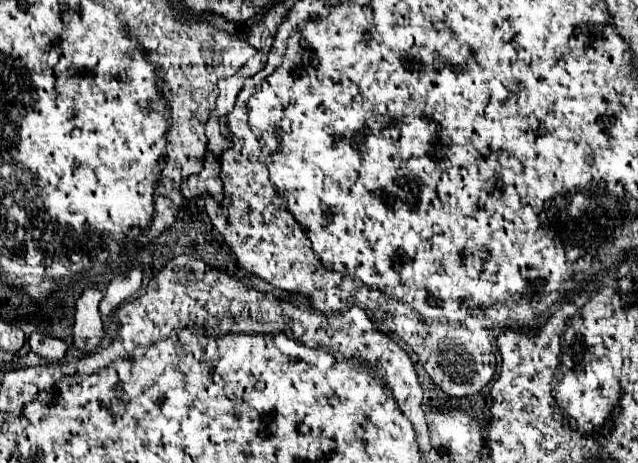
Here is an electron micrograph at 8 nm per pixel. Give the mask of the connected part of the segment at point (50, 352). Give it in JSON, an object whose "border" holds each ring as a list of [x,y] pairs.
{"border":[[[33,332],[29,336],[29,346],[31,350],[45,358],[45,360],[51,360],[51,362],[59,362],[65,358],[65,352],[67,352],[67,344],[65,340],[59,340],[59,338],[49,338],[47,334],[43,332]]]}

